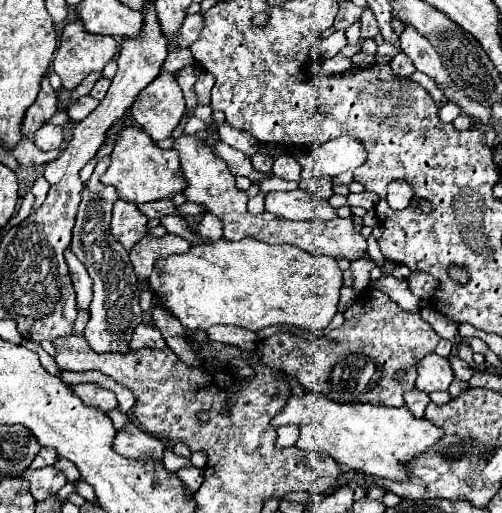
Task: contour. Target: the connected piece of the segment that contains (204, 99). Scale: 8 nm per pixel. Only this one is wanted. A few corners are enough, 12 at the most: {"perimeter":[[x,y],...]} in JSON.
{"perimeter":[[199,74],[195,92],[199,104],[211,102],[213,74]]}

